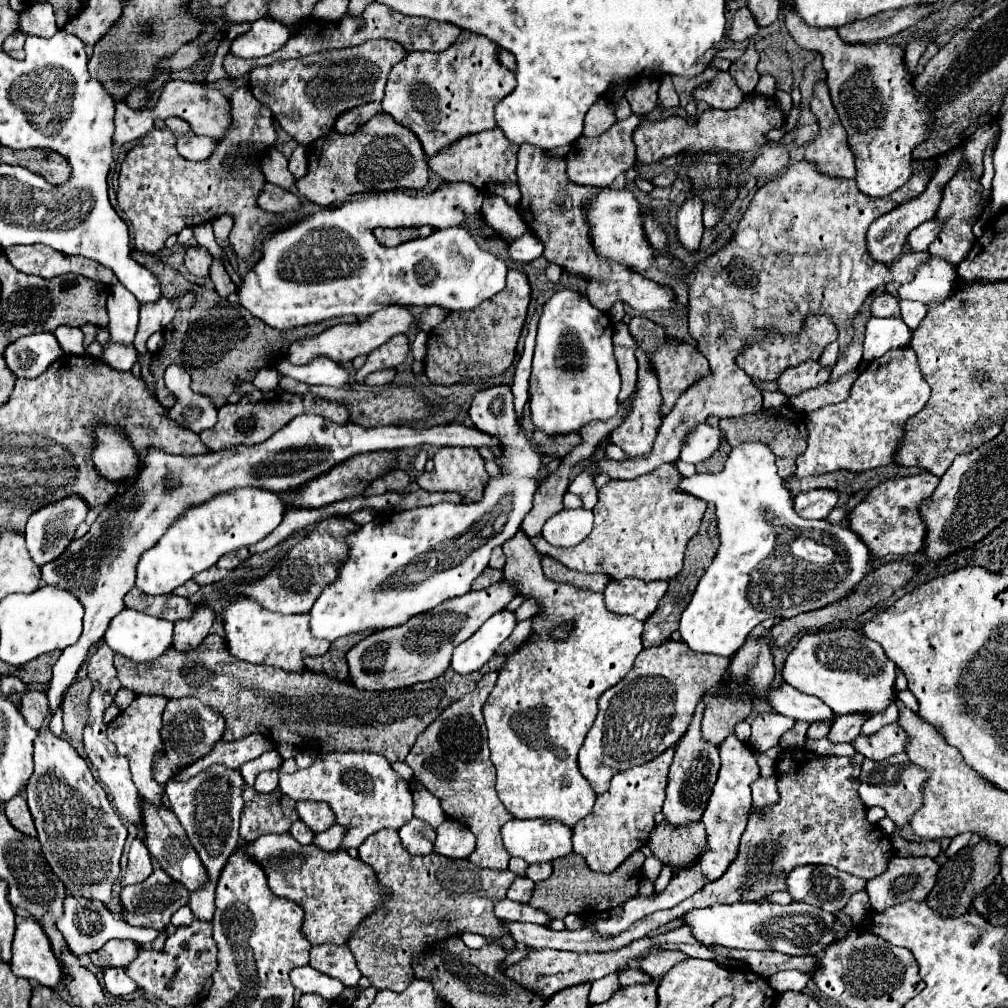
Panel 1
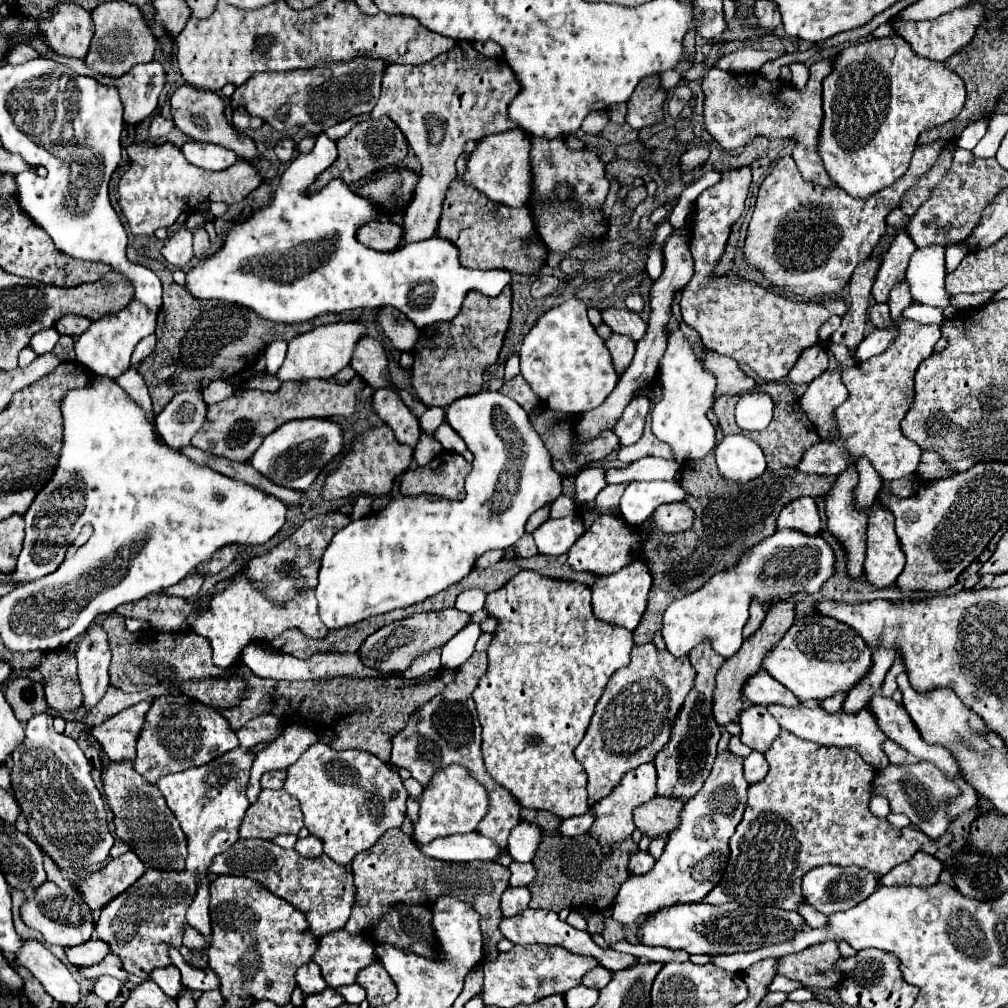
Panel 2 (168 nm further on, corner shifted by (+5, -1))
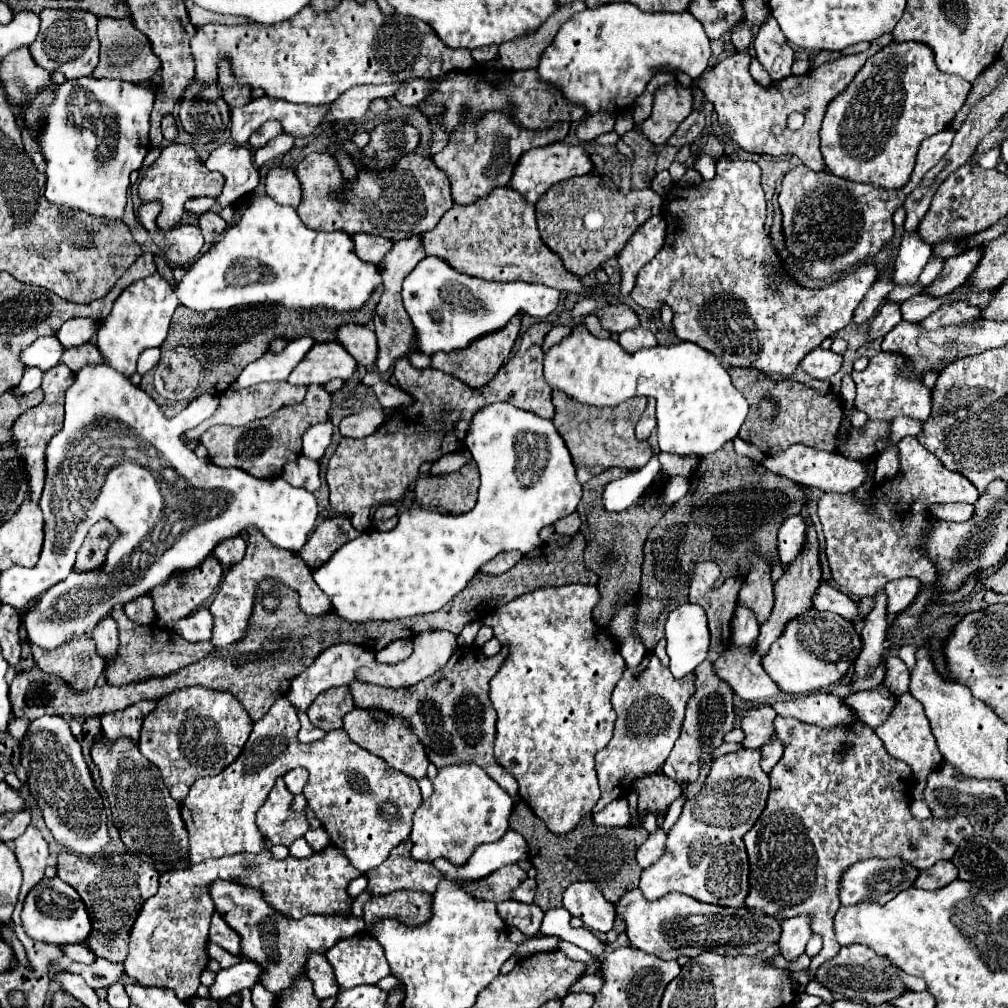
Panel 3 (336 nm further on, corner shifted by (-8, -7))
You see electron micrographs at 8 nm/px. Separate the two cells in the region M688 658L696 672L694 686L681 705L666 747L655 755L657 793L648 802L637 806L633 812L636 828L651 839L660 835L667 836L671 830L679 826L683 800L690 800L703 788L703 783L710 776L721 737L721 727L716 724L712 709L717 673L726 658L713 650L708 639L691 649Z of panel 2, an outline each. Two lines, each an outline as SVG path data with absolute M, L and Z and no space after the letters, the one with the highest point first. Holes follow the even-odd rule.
M708 639L691 649L688 658L696 672L694 686L681 705L666 747L662 748L654 759L657 793L659 796L681 800L690 800L703 788L717 755L721 727L716 724L712 709L717 673L726 659L713 650L712 643Z
M656 793L651 800L634 809L633 821L636 828L651 839L660 835L667 836L671 830L679 826L679 815L683 805L681 799L659 796L659 793Z

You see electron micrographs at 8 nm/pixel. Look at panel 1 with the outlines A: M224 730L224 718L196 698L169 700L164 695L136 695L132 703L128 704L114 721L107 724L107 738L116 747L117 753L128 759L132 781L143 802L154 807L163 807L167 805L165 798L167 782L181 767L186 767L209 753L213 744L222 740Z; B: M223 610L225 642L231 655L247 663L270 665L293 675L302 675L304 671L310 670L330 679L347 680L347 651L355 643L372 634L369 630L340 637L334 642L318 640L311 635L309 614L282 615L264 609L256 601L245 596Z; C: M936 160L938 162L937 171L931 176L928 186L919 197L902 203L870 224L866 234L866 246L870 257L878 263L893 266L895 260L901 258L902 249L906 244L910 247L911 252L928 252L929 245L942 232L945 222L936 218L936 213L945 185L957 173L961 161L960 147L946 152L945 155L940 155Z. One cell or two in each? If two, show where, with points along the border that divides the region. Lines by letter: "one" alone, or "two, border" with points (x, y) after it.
A: two, border (169, 700), (161, 717), (163, 751), (155, 758), (153, 773), (158, 782), (165, 784)
B: two, border (331, 642), (321, 655), (308, 657), (303, 662), (307, 669)
C: two, border (935, 218), (933, 217), (919, 224), (907, 236), (907, 243)

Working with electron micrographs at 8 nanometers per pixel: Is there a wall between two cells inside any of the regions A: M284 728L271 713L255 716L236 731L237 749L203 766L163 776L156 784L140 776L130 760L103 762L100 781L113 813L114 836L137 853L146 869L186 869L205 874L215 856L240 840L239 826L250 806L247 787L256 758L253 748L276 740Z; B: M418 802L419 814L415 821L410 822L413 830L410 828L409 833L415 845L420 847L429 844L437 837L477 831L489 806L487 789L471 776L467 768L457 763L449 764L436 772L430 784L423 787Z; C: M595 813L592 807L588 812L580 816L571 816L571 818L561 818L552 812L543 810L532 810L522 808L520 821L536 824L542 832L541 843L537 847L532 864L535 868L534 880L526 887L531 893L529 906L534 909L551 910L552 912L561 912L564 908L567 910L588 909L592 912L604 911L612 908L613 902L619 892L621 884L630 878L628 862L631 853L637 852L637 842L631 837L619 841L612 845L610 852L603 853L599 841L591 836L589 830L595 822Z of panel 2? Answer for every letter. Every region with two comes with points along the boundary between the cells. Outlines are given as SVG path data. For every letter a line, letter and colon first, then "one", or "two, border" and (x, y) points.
A: two, border (156, 784), (168, 808), (178, 821), (179, 827), (186, 839), (185, 868)
B: one
C: two, border (564, 819), (558, 826), (558, 831), (562, 835), (572, 836), (588, 832)

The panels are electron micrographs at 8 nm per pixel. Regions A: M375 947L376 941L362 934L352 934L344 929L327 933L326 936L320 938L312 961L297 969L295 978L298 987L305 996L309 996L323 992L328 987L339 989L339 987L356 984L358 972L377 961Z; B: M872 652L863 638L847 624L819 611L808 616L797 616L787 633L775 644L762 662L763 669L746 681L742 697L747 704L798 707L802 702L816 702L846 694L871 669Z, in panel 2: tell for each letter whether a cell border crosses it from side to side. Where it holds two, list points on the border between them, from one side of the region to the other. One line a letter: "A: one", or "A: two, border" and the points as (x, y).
A: two, border (311, 961), (318, 966), (320, 975), (327, 987)
B: two, border (763, 669), (782, 683), (800, 700)

